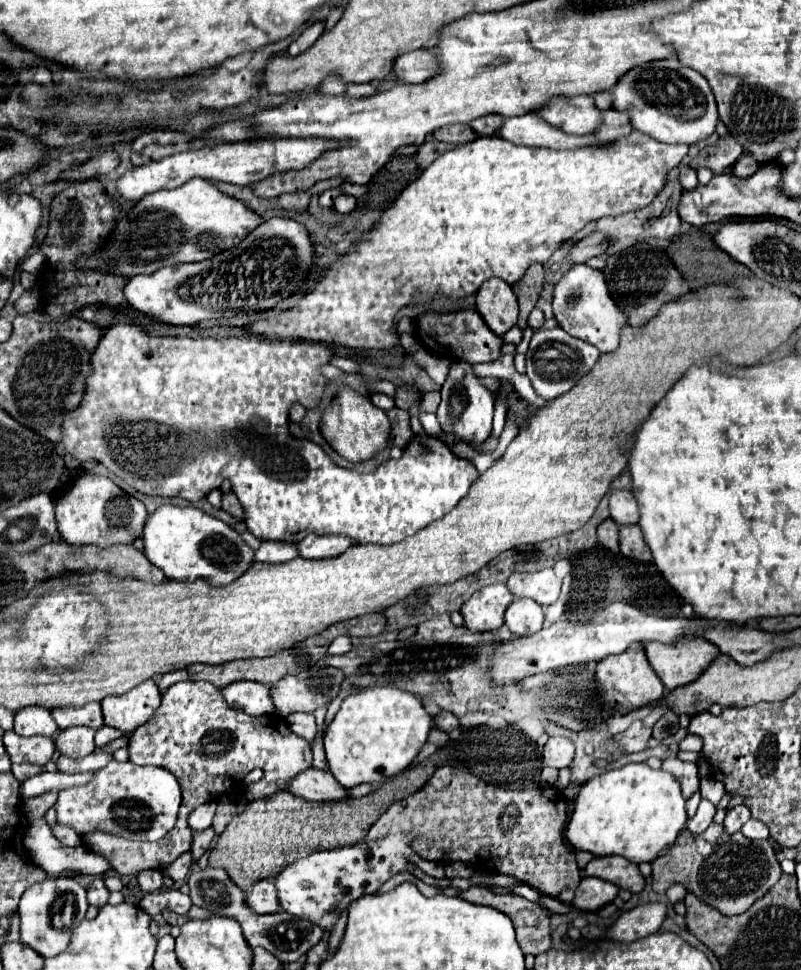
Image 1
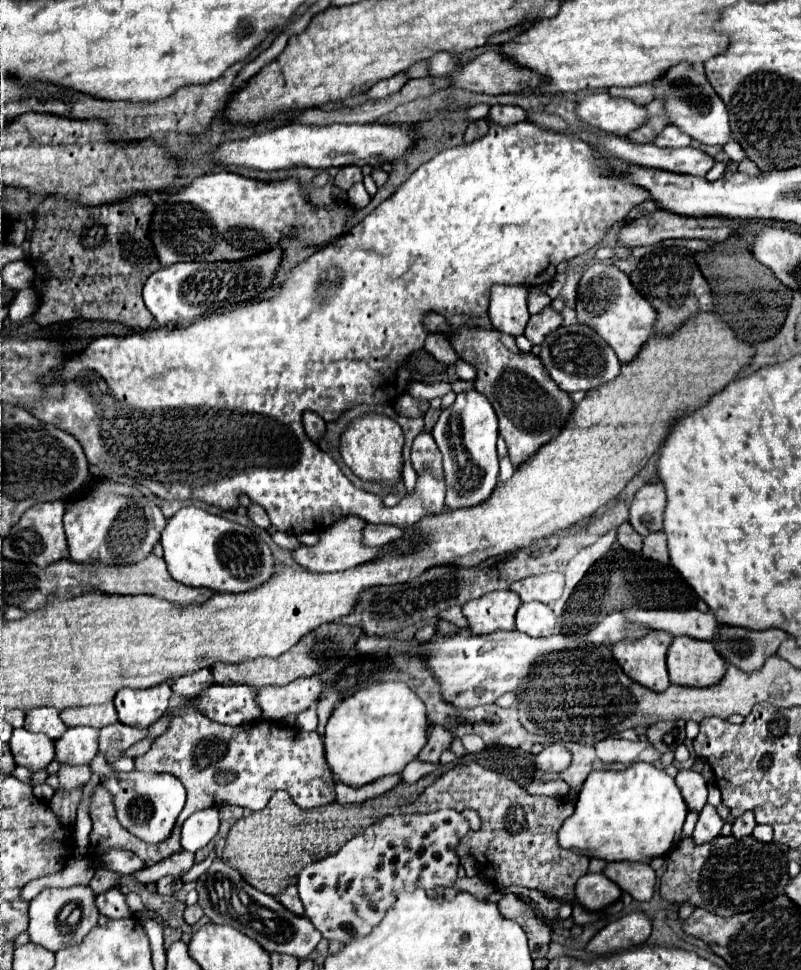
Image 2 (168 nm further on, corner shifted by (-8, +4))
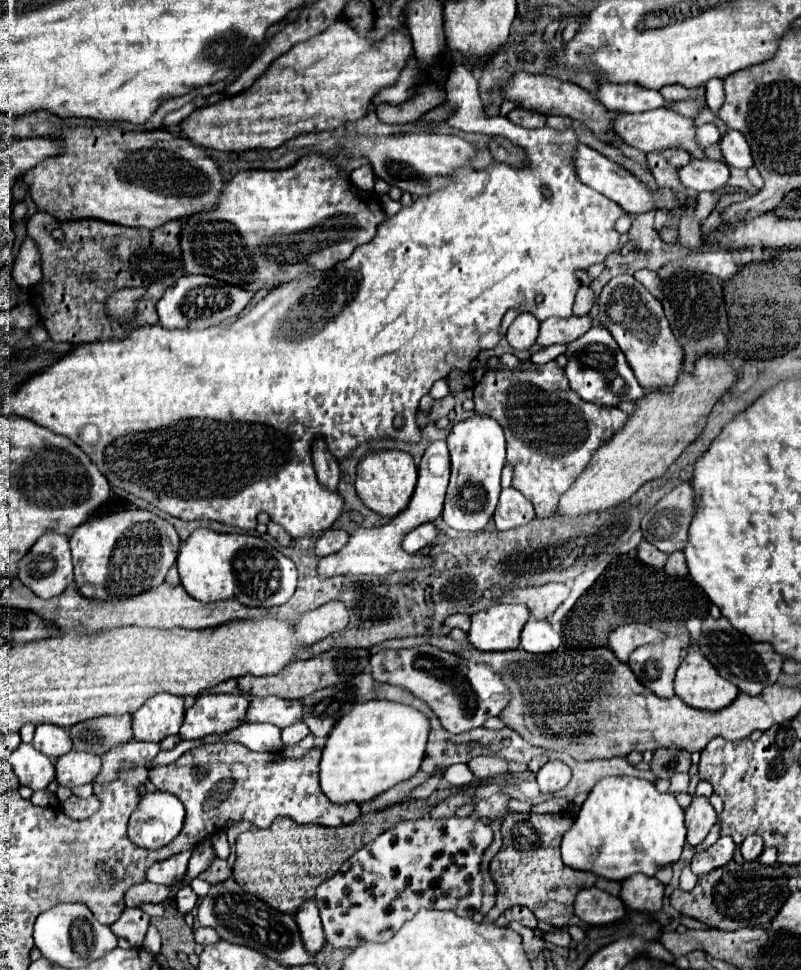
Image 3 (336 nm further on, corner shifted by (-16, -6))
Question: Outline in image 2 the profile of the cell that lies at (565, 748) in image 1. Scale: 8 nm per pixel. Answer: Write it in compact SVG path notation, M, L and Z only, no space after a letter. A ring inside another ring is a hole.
M556 742L556 744L546 746L540 754L536 754L534 764L536 764L536 768L542 770L542 772L556 772L556 774L558 774L558 772L562 772L564 768L568 768L570 758L572 758L572 754L564 748L564 744Z

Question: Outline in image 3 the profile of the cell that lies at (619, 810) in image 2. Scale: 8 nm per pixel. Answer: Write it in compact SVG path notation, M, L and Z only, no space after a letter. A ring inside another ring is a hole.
M608 776L608 778L602 778L602 780L592 788L592 792L588 794L586 802L582 804L582 808L580 808L580 812L578 812L578 818L576 818L574 826L564 834L564 838L562 838L562 860L564 860L566 866L578 868L578 870L590 870L590 872L594 872L596 876L604 876L604 878L608 878L608 880L626 880L628 876L638 874L638 872L642 872L642 874L646 874L646 876L654 876L660 868L678 862L684 844L686 844L684 810L680 808L680 804L678 804L678 800L676 800L674 794L670 794L670 792L658 792L656 786L654 786L654 782L644 780L644 778L634 778L634 776L618 776L618 778L614 778L614 776Z

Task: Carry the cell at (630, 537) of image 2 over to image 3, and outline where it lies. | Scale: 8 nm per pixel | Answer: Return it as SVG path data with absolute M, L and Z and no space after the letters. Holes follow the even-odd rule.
M642 540L638 544L638 558L648 564L648 566L654 566L654 568L662 568L666 564L666 554L660 552L656 546L648 544L646 540Z

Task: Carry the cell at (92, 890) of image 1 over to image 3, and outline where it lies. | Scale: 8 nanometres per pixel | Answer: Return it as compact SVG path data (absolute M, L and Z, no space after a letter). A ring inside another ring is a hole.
M124 908L120 918L110 926L116 936L126 938L132 946L142 946L150 916L144 914L140 908Z

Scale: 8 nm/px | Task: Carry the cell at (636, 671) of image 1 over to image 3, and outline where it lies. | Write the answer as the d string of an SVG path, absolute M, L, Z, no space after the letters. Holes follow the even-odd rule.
M670 622L660 624L660 628L666 630L668 638L658 644L644 644L636 648L628 658L628 666L642 686L652 690L660 698L672 698L674 674L682 658L686 656L690 638L682 626L674 626Z

